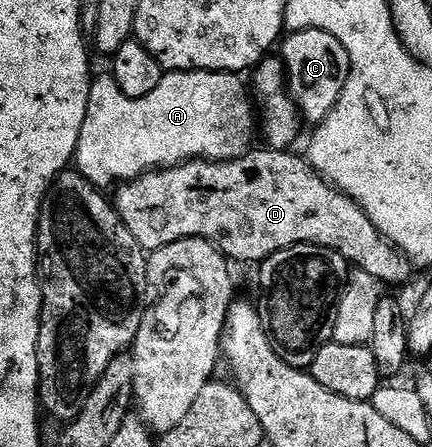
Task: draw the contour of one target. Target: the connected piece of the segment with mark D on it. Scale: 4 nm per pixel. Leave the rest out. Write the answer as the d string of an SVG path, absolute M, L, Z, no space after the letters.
M250 150L244 156L240 156L238 160L186 160L183 164L176 164L174 168L158 168L151 172L145 172L138 180L122 183L116 189L116 192L118 191L117 200L115 196L117 213L121 215L121 221L127 226L127 230L131 230L135 242L139 242L139 246L144 248L146 253L149 254L157 252L163 246L171 246L171 242L179 242L180 240L212 240L216 243L220 252L230 261L257 260L256 262L263 262L268 256L274 256L279 250L287 250L296 244L314 244L320 248L329 248L332 252L338 252L346 262L356 266L362 272L371 274L375 279L381 281L382 285L405 284L412 278L415 268L409 257L400 248L396 248L386 236L381 234L371 222L371 218L367 218L367 214L363 211L361 205L355 203L351 197L346 196L338 188L334 188L316 167L312 168L301 156L292 156L294 153L289 150L257 151Z

